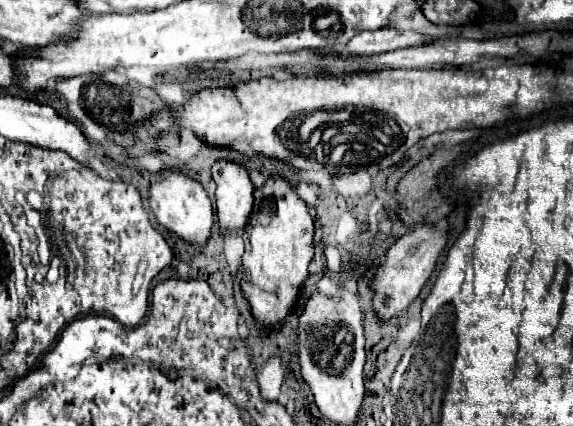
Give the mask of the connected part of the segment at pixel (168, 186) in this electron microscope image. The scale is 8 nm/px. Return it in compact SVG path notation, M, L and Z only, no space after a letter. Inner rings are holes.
M162 169L162 171L154 173L154 177L156 179L150 183L150 191L148 191L148 195L150 195L148 203L150 203L150 209L156 215L158 223L190 243L204 245L206 237L210 235L210 227L214 223L214 207L212 207L210 197L206 195L204 187L198 181L194 181L182 173L176 173L176 171Z

